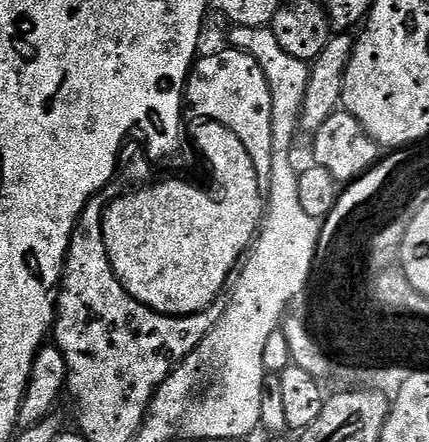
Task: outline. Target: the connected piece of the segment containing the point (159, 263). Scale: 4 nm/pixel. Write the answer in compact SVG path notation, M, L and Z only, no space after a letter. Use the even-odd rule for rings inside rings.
M202 125L198 129L200 143L220 181L220 205L214 205L202 191L180 183L159 185L153 182L110 201L103 213L103 242L106 243L115 277L136 301L156 313L168 317L187 317L208 309L220 296L241 257L255 240L266 208L253 159L242 139L218 125Z

